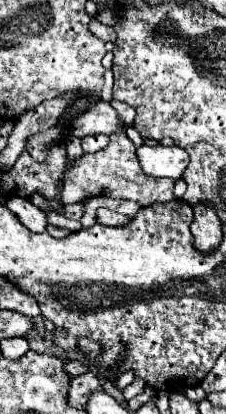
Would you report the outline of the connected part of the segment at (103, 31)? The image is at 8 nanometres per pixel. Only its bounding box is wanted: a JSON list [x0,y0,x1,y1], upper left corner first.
[90,20,116,42]

